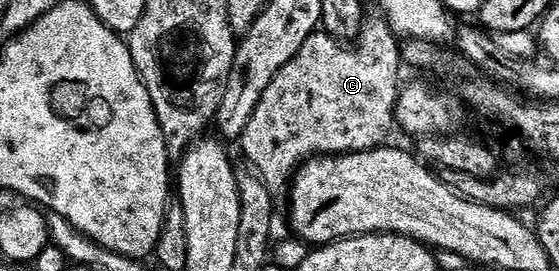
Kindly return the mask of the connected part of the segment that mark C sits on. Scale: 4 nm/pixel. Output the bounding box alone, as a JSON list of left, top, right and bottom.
[240,17,404,187]

